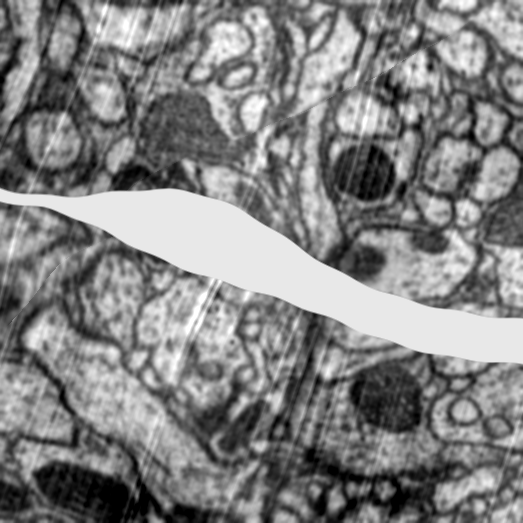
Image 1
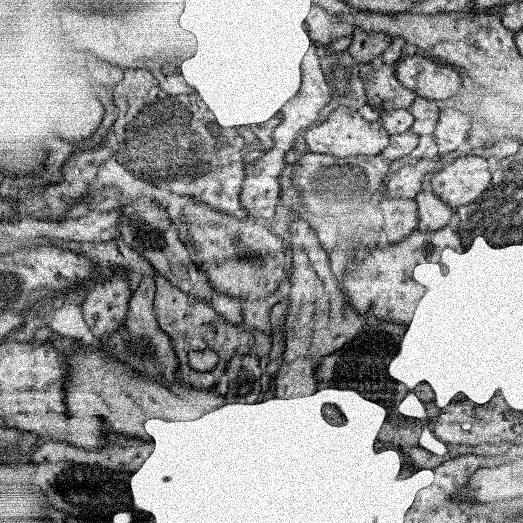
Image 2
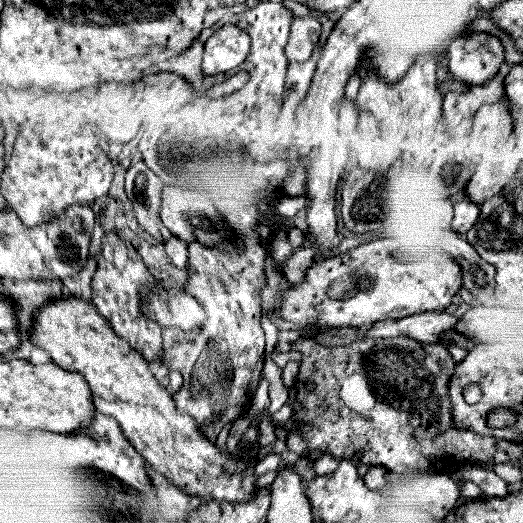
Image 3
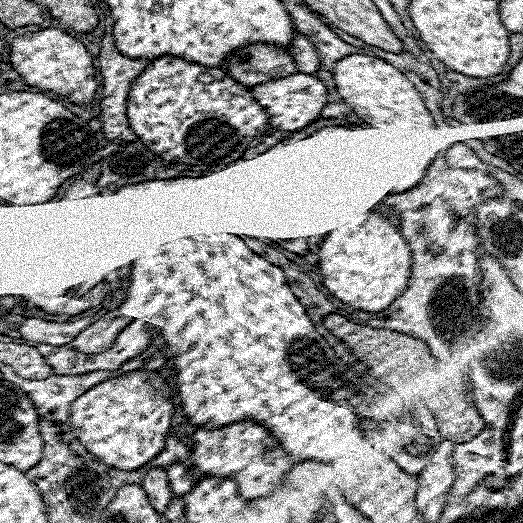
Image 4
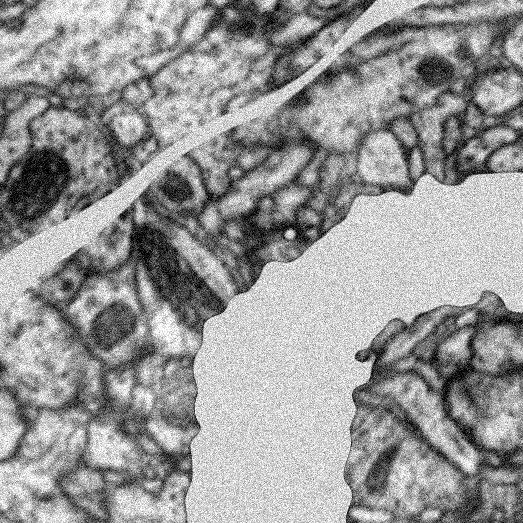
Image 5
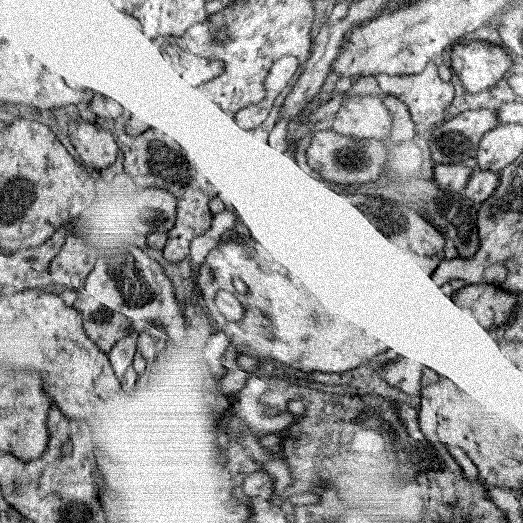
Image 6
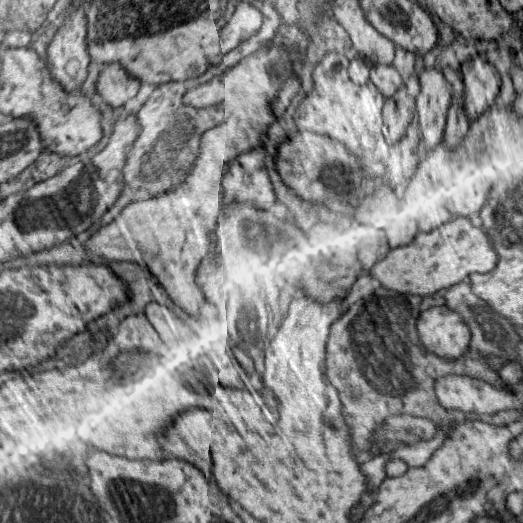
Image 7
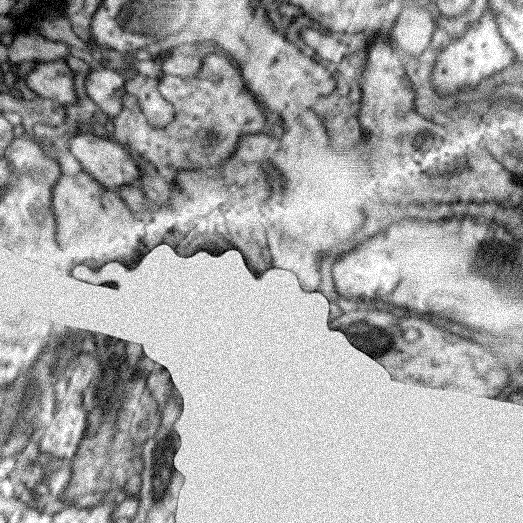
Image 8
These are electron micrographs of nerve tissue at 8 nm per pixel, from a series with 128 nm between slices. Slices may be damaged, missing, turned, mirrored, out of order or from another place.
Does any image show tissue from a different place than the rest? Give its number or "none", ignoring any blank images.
4

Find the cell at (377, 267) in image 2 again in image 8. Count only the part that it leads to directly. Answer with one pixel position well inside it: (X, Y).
(88, 217)

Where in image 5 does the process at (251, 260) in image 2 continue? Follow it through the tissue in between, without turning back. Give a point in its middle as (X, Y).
(177, 182)

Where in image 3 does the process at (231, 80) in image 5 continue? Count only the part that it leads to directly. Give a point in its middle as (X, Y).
(222, 371)

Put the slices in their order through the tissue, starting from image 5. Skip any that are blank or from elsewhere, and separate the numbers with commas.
5, 6, 3, 1, 2, 7, 8

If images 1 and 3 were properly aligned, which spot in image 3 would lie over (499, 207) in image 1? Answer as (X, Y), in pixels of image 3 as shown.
(483, 211)

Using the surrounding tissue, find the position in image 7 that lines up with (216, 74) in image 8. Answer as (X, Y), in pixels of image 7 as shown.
(328, 70)

